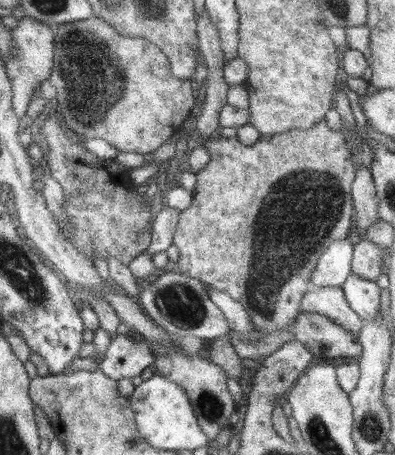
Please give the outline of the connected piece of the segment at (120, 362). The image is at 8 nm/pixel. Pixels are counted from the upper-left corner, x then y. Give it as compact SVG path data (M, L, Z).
M122 330L116 338L111 339L107 352L98 358L97 369L114 381L123 377L132 379L138 377L146 367L152 367L158 354L144 336Z

